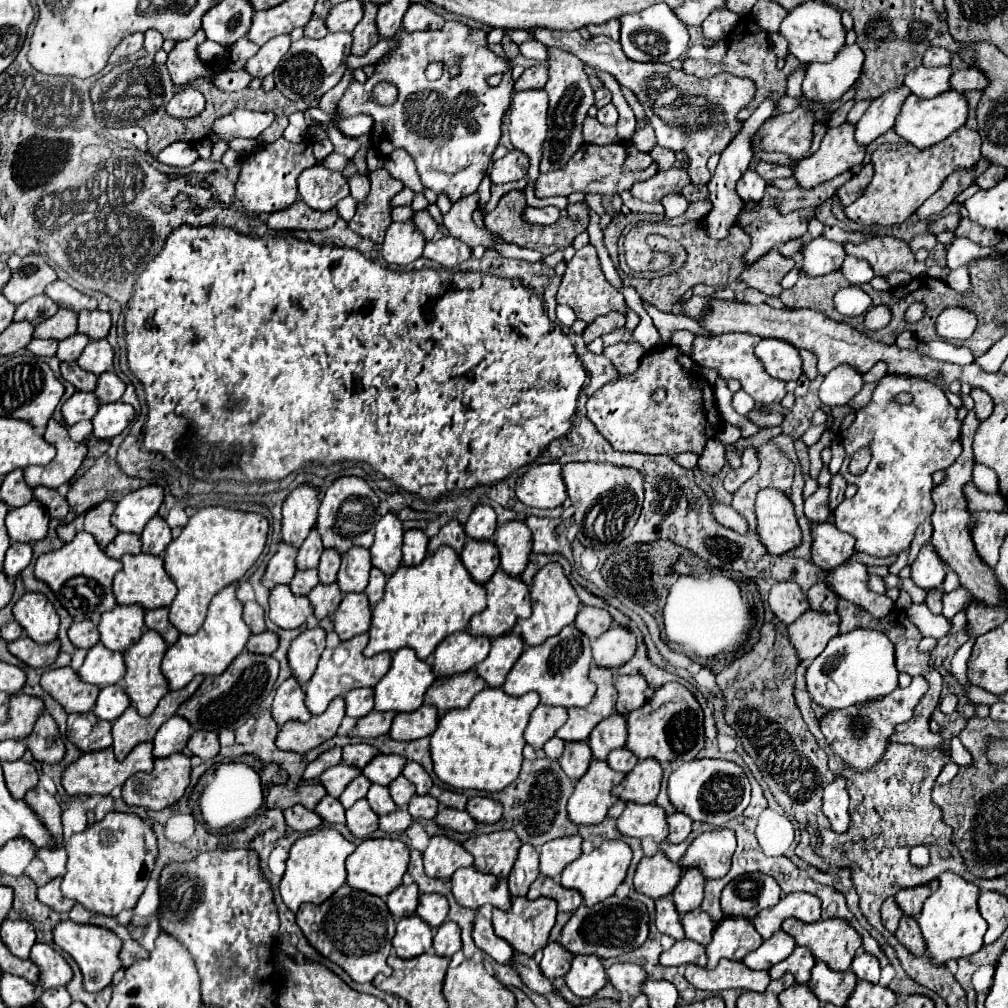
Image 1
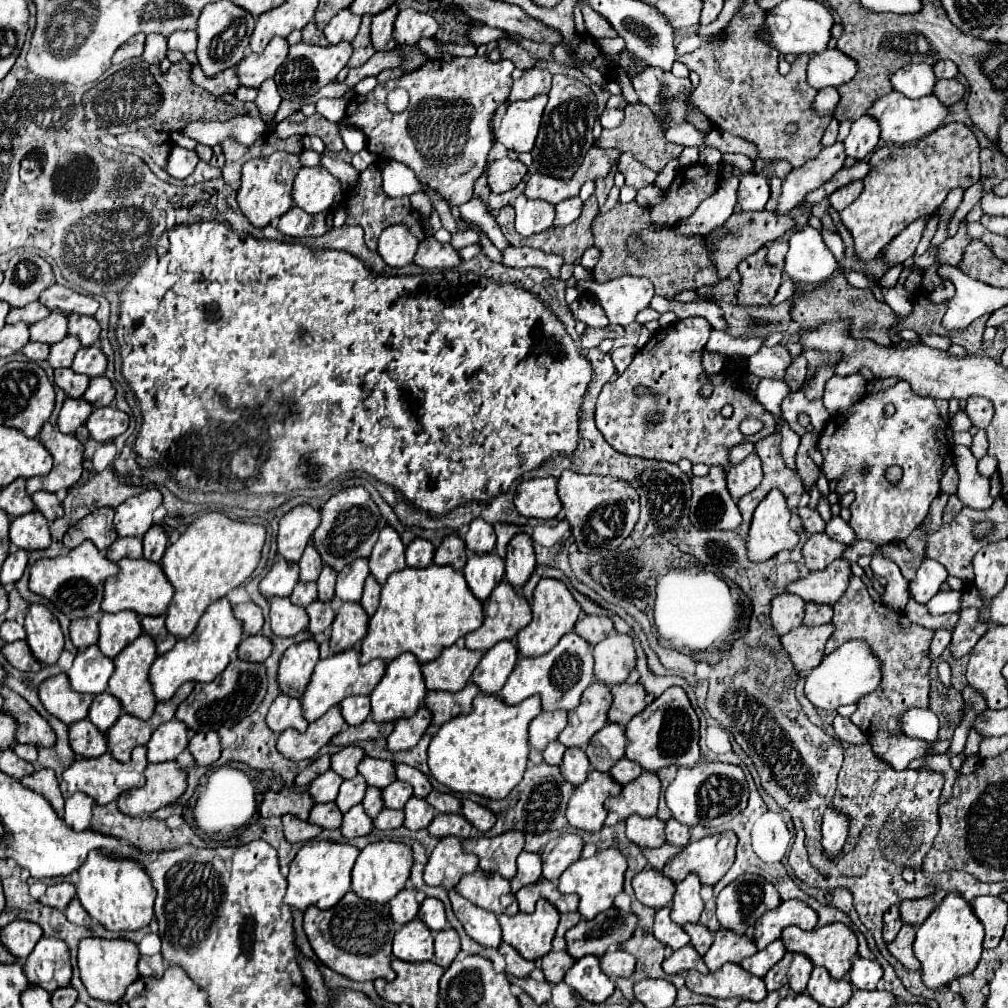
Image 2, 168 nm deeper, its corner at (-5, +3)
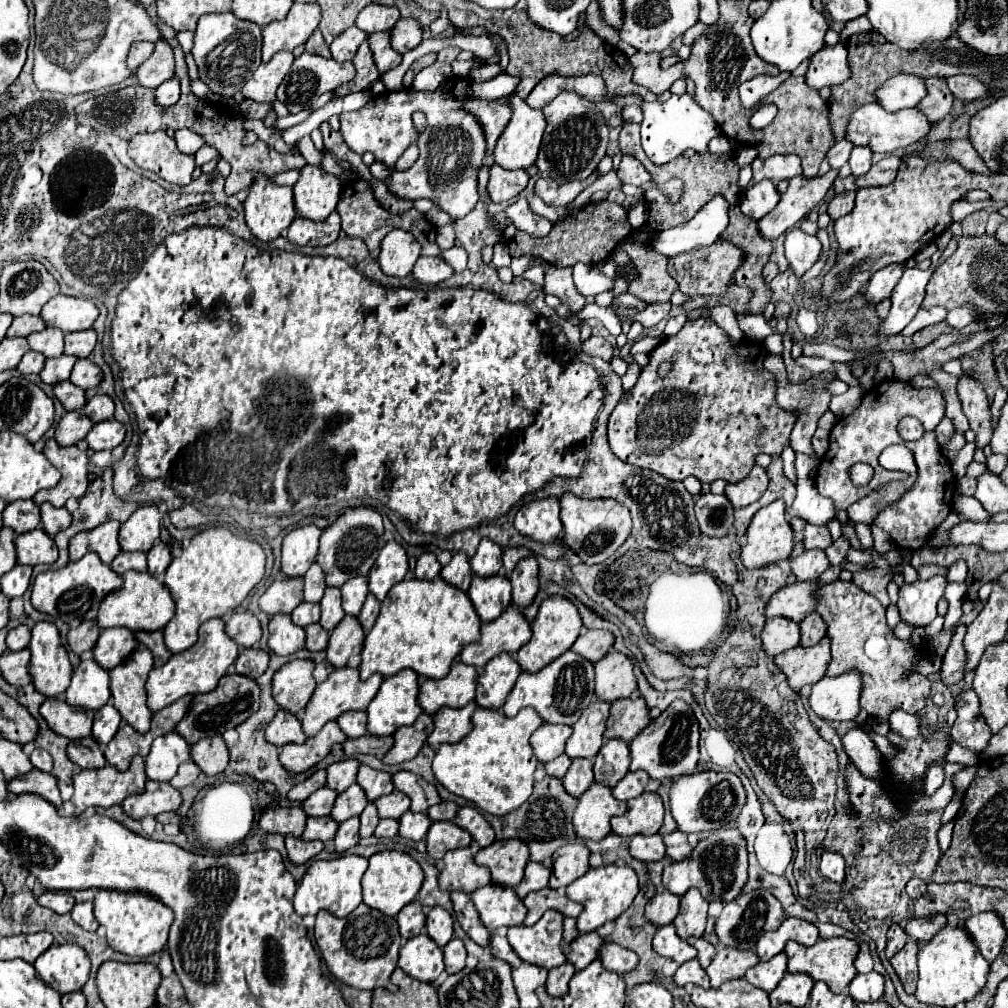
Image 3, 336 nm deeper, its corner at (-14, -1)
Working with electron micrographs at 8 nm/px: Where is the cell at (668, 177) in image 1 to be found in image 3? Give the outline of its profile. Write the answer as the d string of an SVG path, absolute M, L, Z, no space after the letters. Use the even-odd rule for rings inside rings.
M630 155L622 157L622 163L618 167L618 177L622 183L630 183L630 185L638 185L638 187L652 181L650 173L642 167L642 163Z

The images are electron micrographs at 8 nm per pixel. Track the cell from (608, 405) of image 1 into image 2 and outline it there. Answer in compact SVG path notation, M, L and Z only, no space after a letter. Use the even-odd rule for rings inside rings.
M701 317L679 319L669 327L661 327L651 339L645 343L641 351L633 357L629 365L629 381L633 381L633 397L625 397L625 373L609 381L597 399L595 421L597 429L605 437L605 441L619 453L679 463L681 459L689 459L691 463L705 465L729 465L729 451L745 441L757 443L769 437L775 431L775 421L763 405L759 405L745 389L741 375L745 367L729 359L727 369L715 375L707 375L701 359L705 345L709 341L711 325ZM711 381L713 395L709 399L699 397L699 389ZM635 387L647 387L645 395L637 395ZM723 405L733 405L735 413L731 419L721 417ZM743 419L761 419L765 423L763 431L757 435L743 435L739 431L739 423Z

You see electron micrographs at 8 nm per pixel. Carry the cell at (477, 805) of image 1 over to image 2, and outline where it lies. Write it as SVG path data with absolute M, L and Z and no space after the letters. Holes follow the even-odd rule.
M469 799L463 801L461 813L463 813L463 817L465 817L475 829L479 829L479 831L489 831L489 829L493 827L493 821L495 821L493 813L489 813L489 809L485 809L485 807L469 801Z

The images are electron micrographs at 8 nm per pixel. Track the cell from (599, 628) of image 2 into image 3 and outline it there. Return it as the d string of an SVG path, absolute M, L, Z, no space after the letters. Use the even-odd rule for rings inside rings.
M586 629L580 633L580 637L574 641L572 651L582 655L584 659L596 663L602 659L614 645L614 635L604 629Z

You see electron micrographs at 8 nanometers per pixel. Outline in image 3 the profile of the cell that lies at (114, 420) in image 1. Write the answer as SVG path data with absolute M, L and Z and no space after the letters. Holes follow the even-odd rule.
M114 417L110 421L100 421L96 423L90 433L86 435L88 447L94 451L102 451L102 449L114 449L118 447L126 437L126 427L116 421Z

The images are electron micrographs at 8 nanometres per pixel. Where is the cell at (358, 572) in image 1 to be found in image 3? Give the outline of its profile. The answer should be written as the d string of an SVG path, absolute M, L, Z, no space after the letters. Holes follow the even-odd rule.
M366 575L354 577L346 581L346 585L342 585L340 591L342 591L342 609L350 615L358 615L368 595L368 577Z

